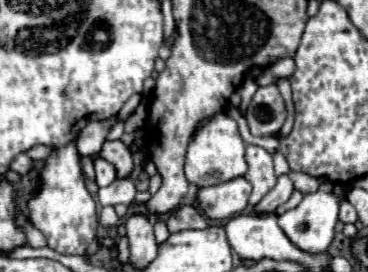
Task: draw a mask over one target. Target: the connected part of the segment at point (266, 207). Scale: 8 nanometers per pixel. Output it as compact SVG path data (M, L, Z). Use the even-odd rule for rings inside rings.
M280 175L278 177L278 183L276 183L276 187L256 205L256 209L254 209L254 213L258 215L258 213L268 213L268 211L274 211L276 207L280 207L282 203L286 203L288 199L290 199L290 195L292 195L292 191L294 191L294 185L292 185L292 179L288 177L288 175Z

